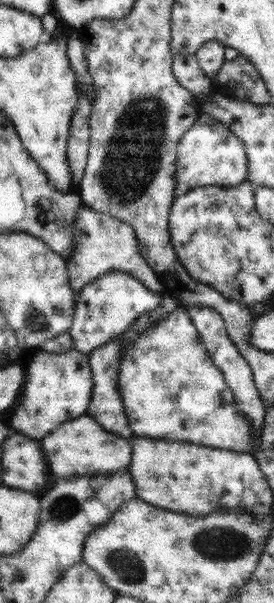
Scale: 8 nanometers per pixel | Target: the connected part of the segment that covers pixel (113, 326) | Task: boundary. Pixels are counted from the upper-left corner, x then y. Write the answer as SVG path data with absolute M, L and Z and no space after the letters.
M126 272L104 273L76 293L73 322L68 330L74 341L73 349L88 356L96 347L128 331L139 315L155 310L161 301L162 294L150 291L142 281Z

